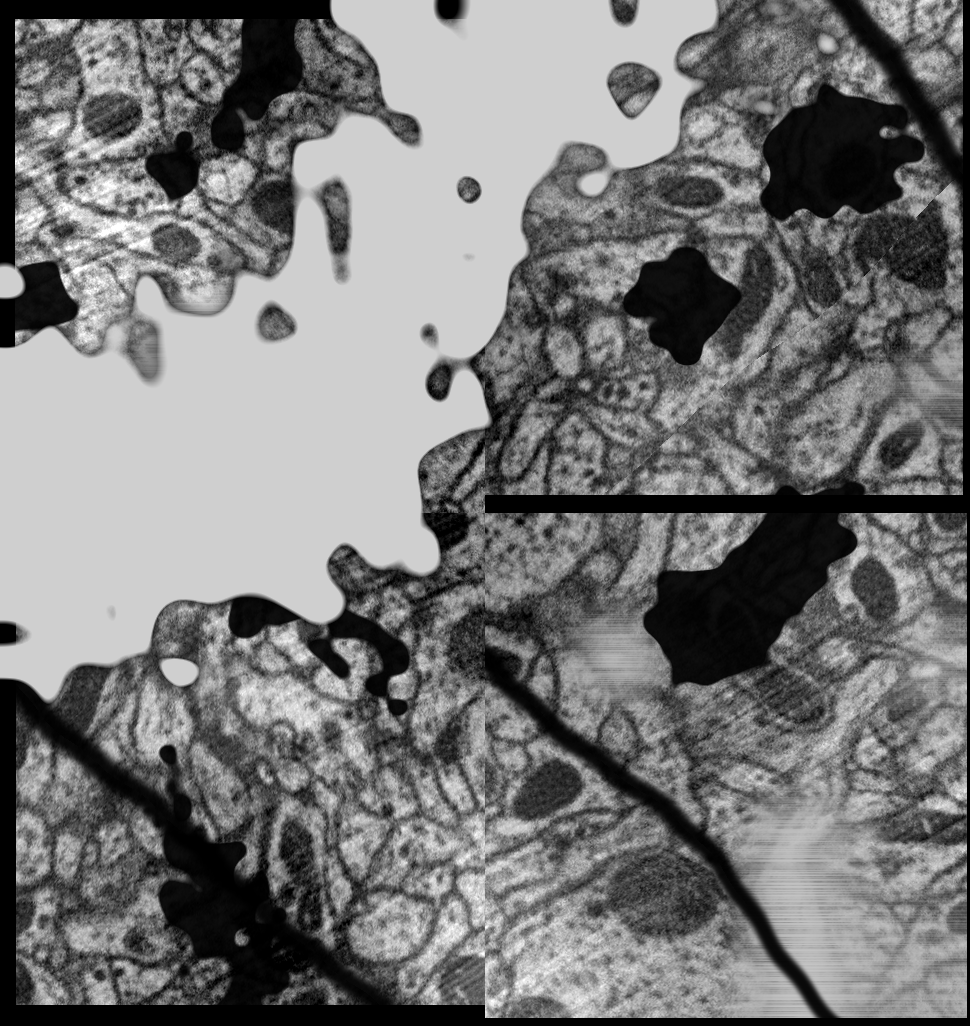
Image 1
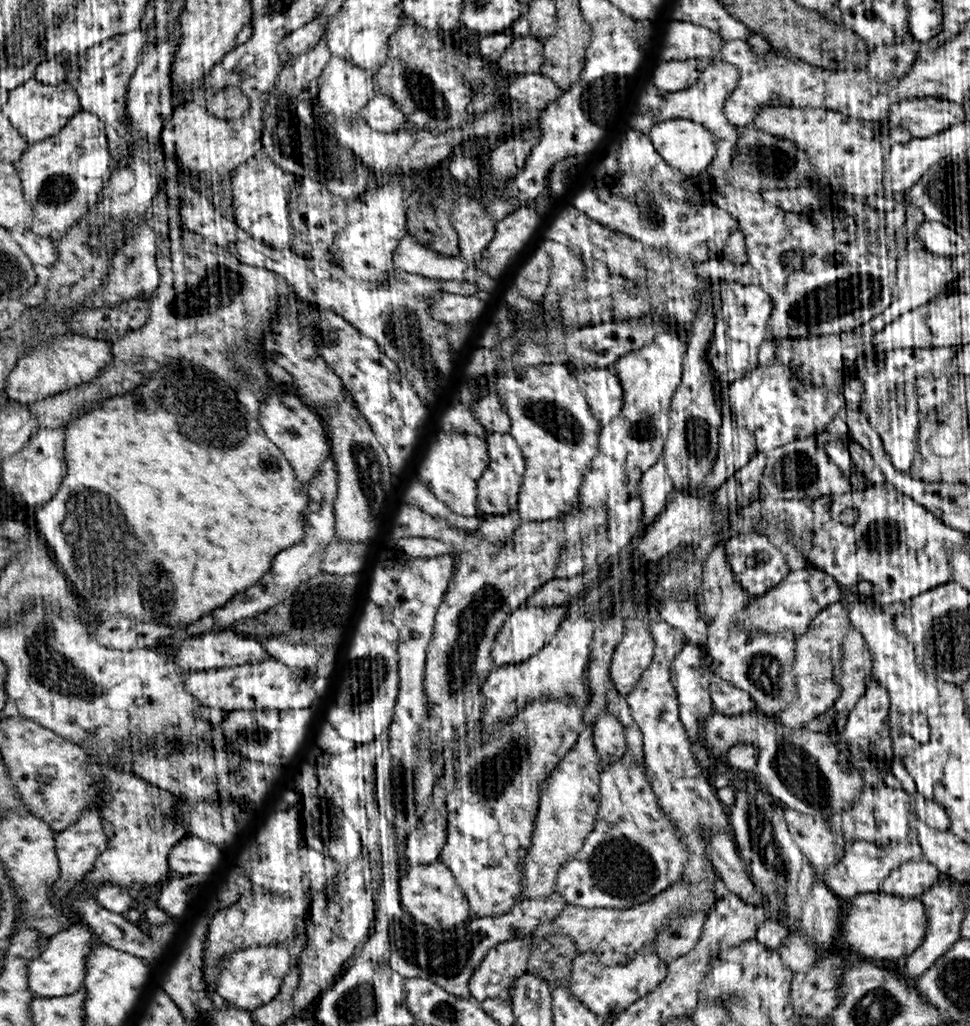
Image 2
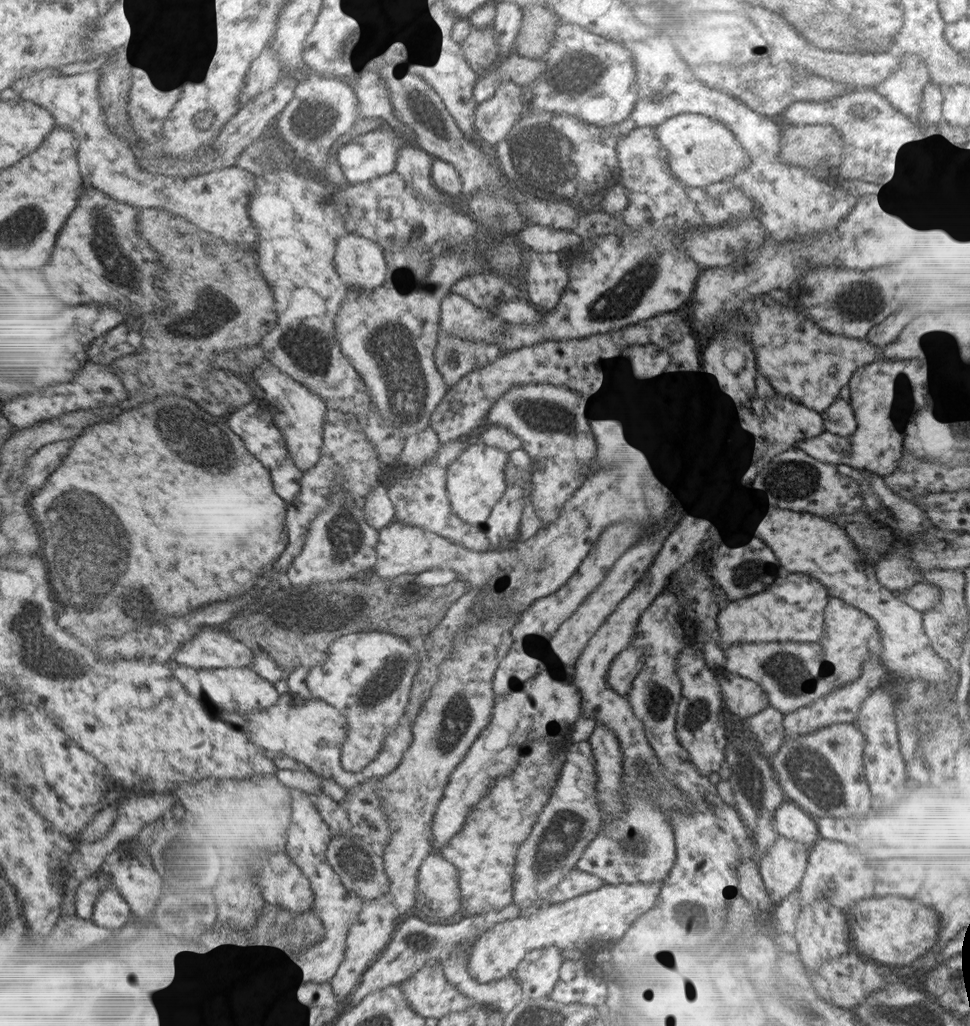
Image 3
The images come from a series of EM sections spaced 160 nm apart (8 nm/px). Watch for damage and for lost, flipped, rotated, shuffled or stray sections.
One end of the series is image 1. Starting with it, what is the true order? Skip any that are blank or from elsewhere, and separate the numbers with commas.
1, 2, 3

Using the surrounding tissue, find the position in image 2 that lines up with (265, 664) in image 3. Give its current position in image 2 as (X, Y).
(290, 667)

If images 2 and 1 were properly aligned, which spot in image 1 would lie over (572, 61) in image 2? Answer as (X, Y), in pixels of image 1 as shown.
(70, 79)

